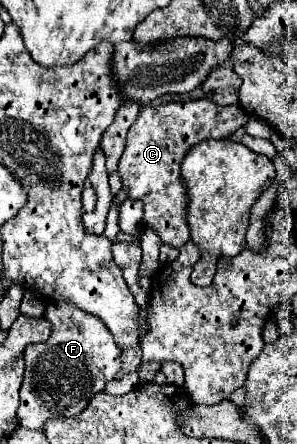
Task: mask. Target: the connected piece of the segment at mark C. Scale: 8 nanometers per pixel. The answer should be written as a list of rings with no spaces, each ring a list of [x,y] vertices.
[[[196,99],[188,103],[162,103],[158,107],[142,107],[138,119],[128,131],[128,143],[120,159],[118,171],[130,199],[144,203],[144,227],[160,233],[162,241],[172,247],[182,247],[190,241],[186,221],[186,185],[180,175],[184,155],[200,141],[226,139],[248,123],[248,115],[240,105],[220,107],[210,99]]]

